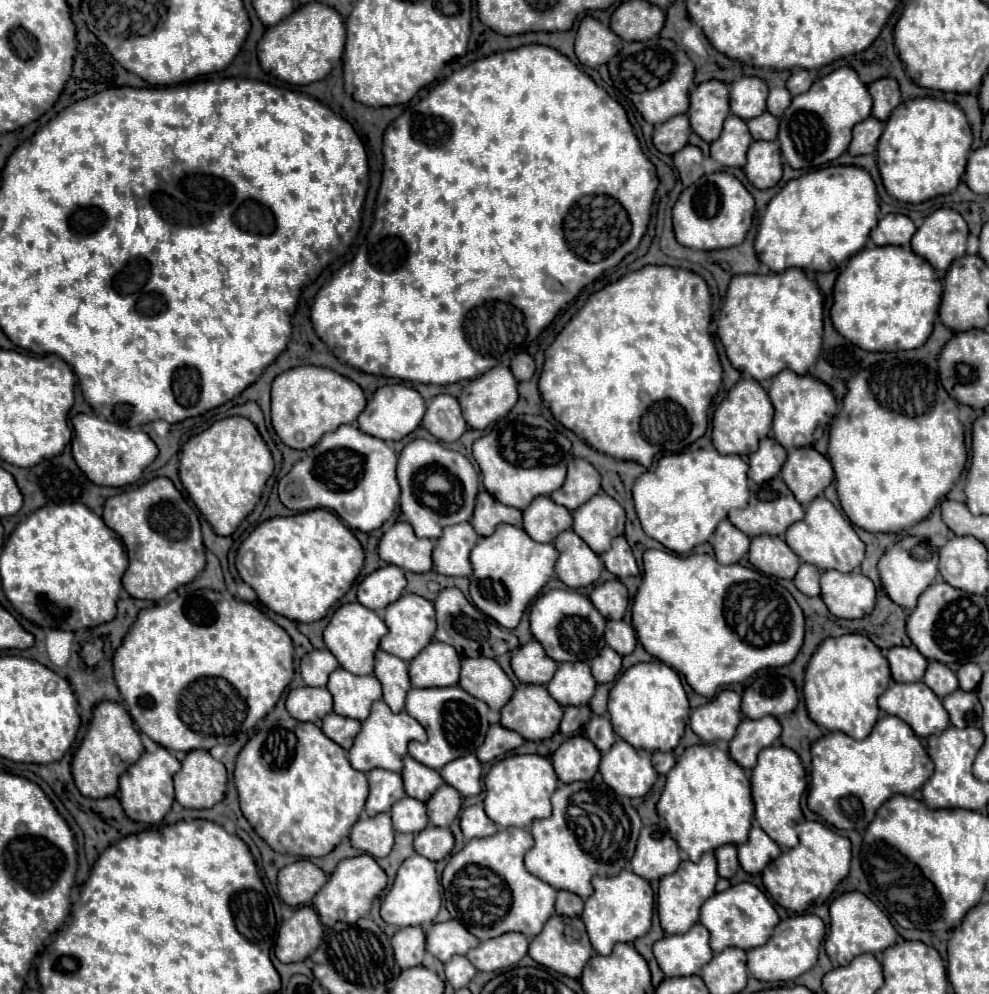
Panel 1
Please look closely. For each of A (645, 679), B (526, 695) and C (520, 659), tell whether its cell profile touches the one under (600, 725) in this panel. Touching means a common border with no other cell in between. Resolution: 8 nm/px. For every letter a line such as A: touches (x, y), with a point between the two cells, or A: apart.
A: touches (611, 725)
B: apart
C: apart

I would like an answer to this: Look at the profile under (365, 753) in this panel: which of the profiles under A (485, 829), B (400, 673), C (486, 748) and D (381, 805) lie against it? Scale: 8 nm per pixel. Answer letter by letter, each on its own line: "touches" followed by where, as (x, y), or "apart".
A: apart
B: touches (390, 708)
C: apart
D: touches (384, 769)

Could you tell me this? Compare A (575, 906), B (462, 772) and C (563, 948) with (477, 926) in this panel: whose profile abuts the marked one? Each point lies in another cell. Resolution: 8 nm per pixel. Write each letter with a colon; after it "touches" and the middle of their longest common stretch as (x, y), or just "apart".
A: touches (555, 901)
B: apart
C: touches (542, 928)

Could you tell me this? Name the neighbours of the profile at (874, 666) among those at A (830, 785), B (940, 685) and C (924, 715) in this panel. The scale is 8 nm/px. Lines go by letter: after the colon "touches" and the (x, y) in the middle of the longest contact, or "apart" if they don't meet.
A: touches (853, 737)
B: apart
C: touches (879, 695)

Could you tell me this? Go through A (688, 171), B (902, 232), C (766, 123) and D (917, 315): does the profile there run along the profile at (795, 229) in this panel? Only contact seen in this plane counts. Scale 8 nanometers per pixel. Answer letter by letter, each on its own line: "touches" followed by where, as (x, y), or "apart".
A: apart
B: touches (874, 228)
C: apart
D: touches (852, 255)

